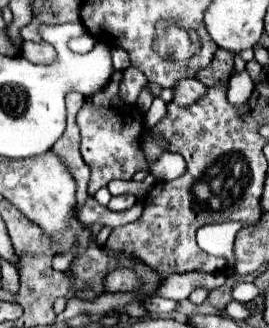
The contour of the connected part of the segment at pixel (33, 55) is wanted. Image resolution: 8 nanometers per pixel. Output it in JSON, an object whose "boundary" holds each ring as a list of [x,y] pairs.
{"boundary":[[[24,41],[22,43],[22,55],[32,61],[32,63],[50,63],[54,61],[54,47],[48,43],[34,43],[34,41]]]}

